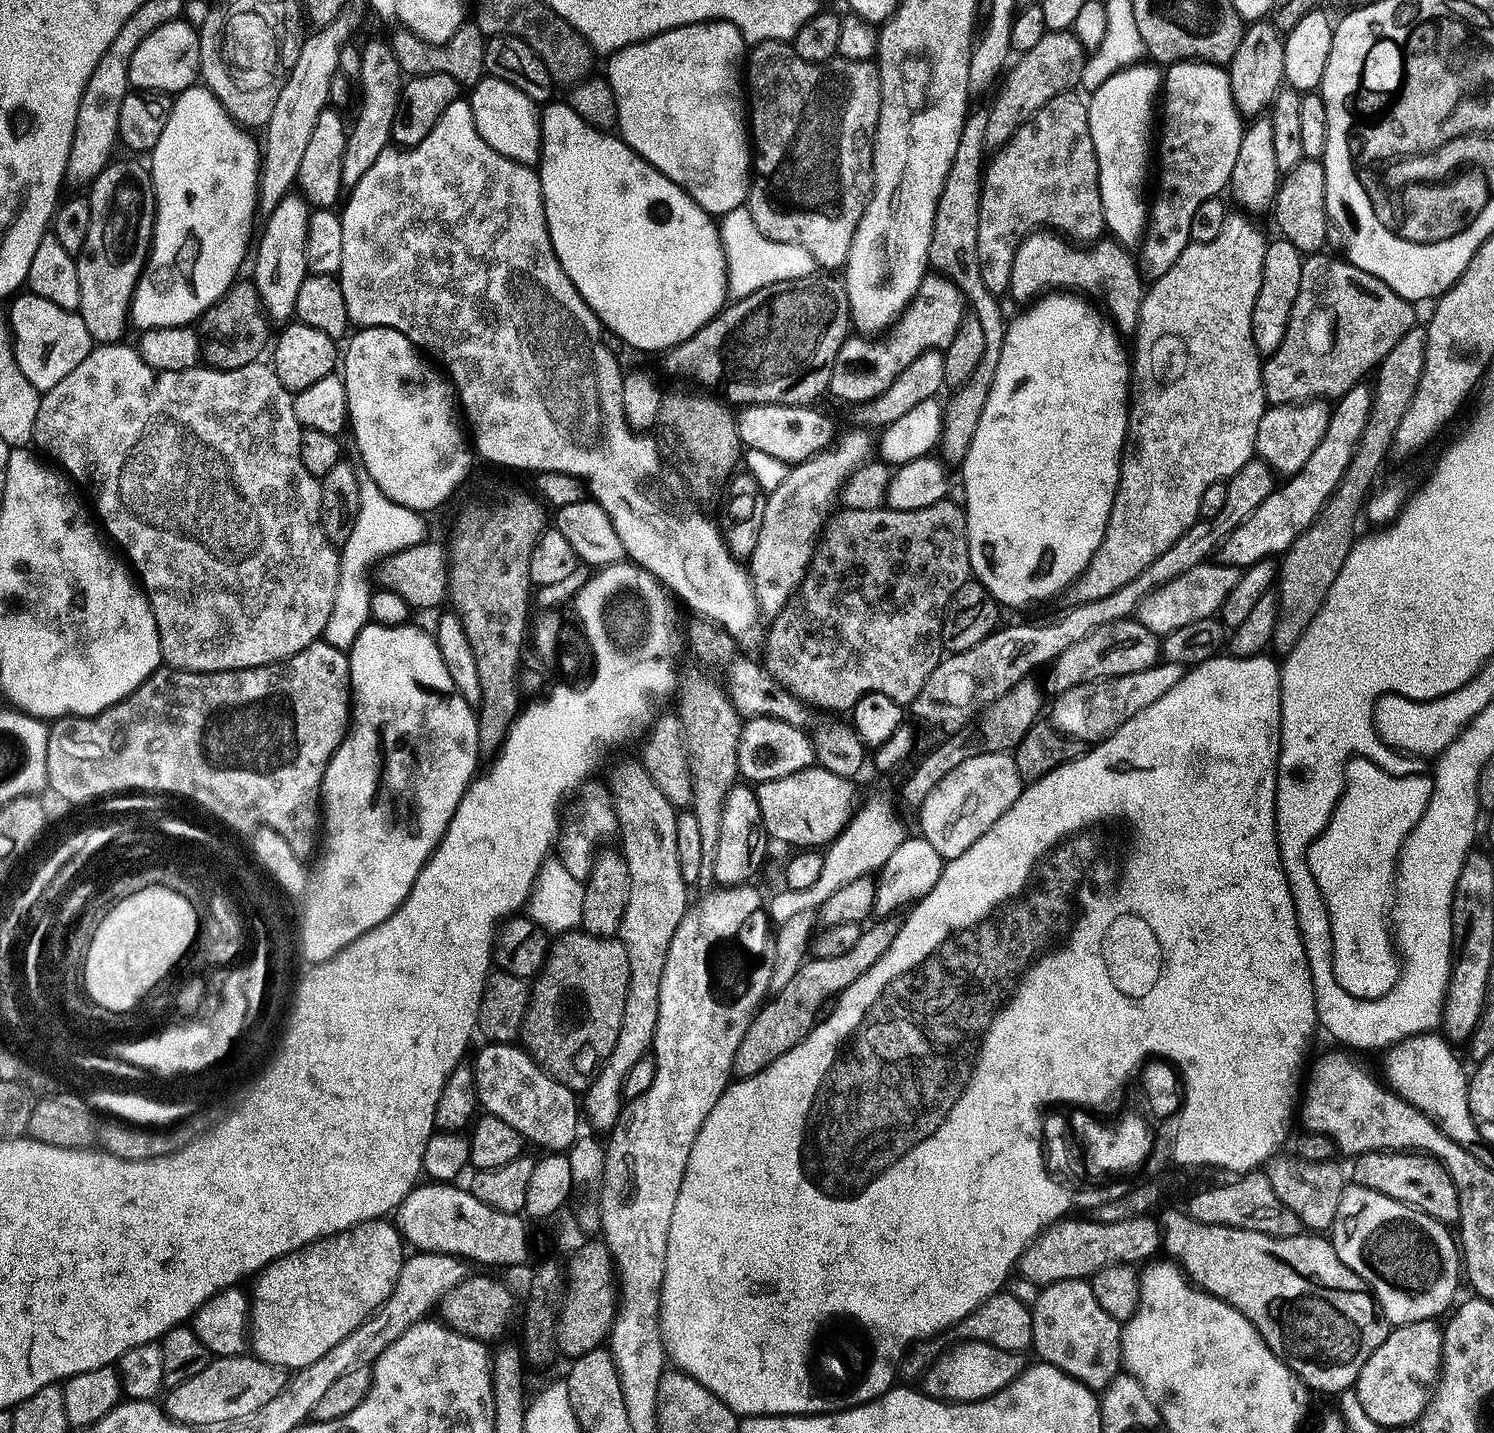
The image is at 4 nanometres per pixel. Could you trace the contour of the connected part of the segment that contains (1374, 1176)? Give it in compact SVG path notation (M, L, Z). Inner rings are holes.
M1368 1152L1359 1157L1350 1170L1355 1187L1374 1190L1378 1194L1386 1194L1386 1198L1394 1198L1397 1206L1405 1204L1416 1208L1422 1214L1429 1215L1439 1224L1459 1225L1460 1195L1456 1189L1454 1178L1432 1156L1409 1154L1406 1152Z

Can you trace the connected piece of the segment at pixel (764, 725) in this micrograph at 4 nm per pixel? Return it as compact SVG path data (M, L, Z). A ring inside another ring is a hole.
M772 717L749 719L742 730L738 750L741 777L759 786L766 782L774 782L778 778L790 778L790 774L798 774L802 770L813 767L817 763L816 748L813 737L808 735L807 731L787 725L786 722Z

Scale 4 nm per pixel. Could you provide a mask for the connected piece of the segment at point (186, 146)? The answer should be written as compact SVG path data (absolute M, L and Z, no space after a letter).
M193 86L175 97L170 122L166 122L166 130L158 141L158 146L150 153L150 171L152 173L152 185L156 191L156 232L152 236L152 251L148 254L148 266L144 269L144 275L140 278L140 284L136 288L136 295L132 298L132 311L130 320L140 330L153 328L187 328L195 325L204 313L216 307L223 296L225 296L237 283L240 267L244 264L244 255L248 252L248 243L253 243L252 227L256 224L258 217L258 205L260 202L260 174L262 171L262 148L251 131L245 130L228 115L228 111L218 102L218 98L209 88Z

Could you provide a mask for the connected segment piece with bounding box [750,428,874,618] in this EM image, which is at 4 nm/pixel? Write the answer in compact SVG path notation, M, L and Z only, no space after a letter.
M864 428L857 429L845 436L843 433L827 451L804 464L795 465L778 490L767 497L762 534L759 535L758 548L750 559L752 585L760 611L765 617L779 616L781 610L792 603L793 596L800 590L800 583L808 577L808 568L816 555L818 541L837 507L841 489L857 468L873 459L873 433Z

